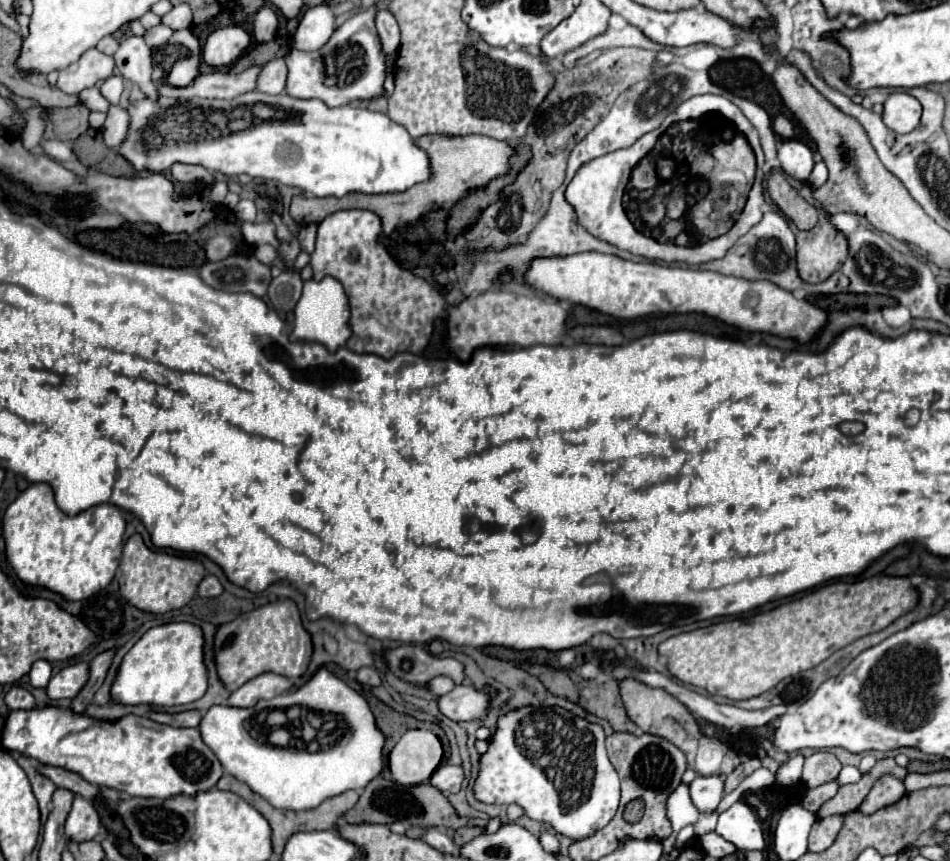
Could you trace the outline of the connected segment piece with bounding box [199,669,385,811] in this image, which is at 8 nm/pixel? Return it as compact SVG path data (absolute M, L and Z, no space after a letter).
M319 669L303 687L283 693L271 701L263 701L263 709L287 709L293 705L301 705L317 713L339 713L347 723L347 731L337 745L317 753L297 751L291 747L275 747L271 743L257 741L247 729L247 721L257 713L257 707L243 709L231 705L213 705L209 711L205 711L199 723L199 731L207 747L211 747L211 751L221 761L225 773L247 783L255 793L279 809L313 809L327 797L335 797L349 789L361 791L373 777L381 773L381 749L385 737L377 729L367 701L345 681L337 679L327 669Z

